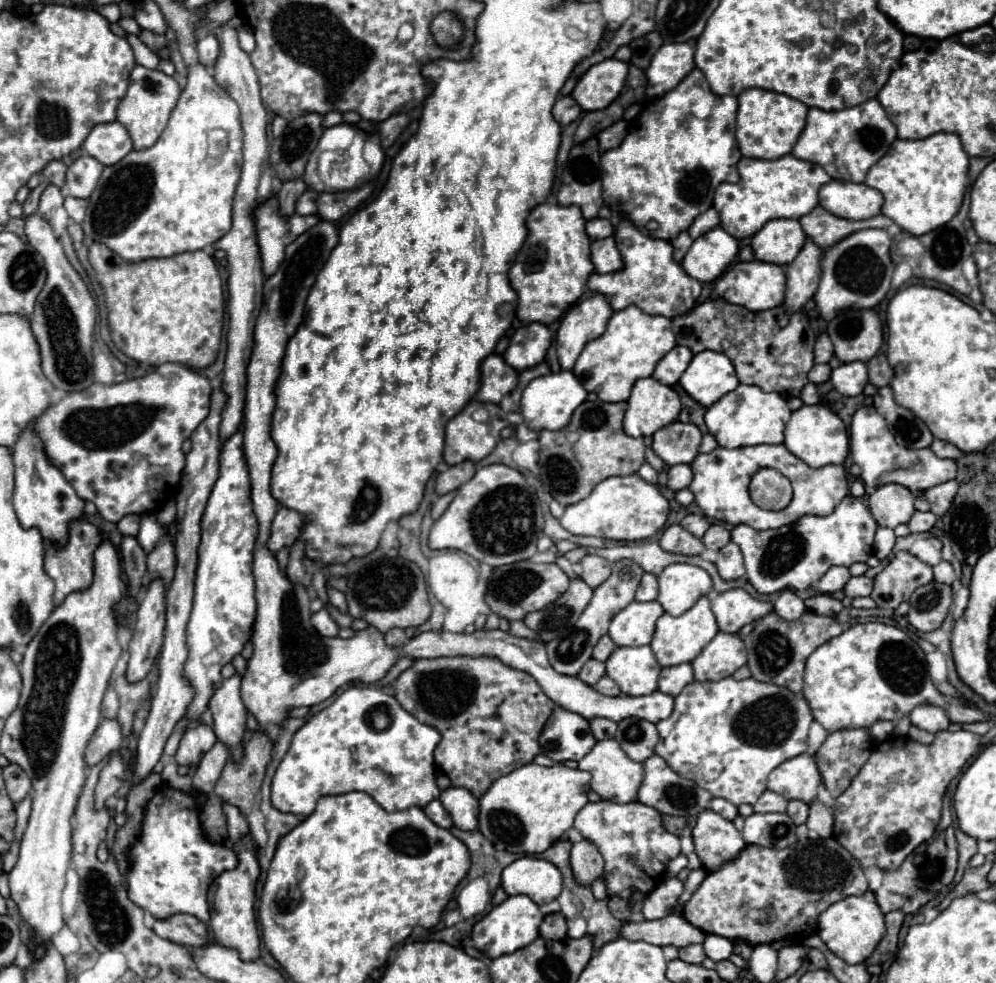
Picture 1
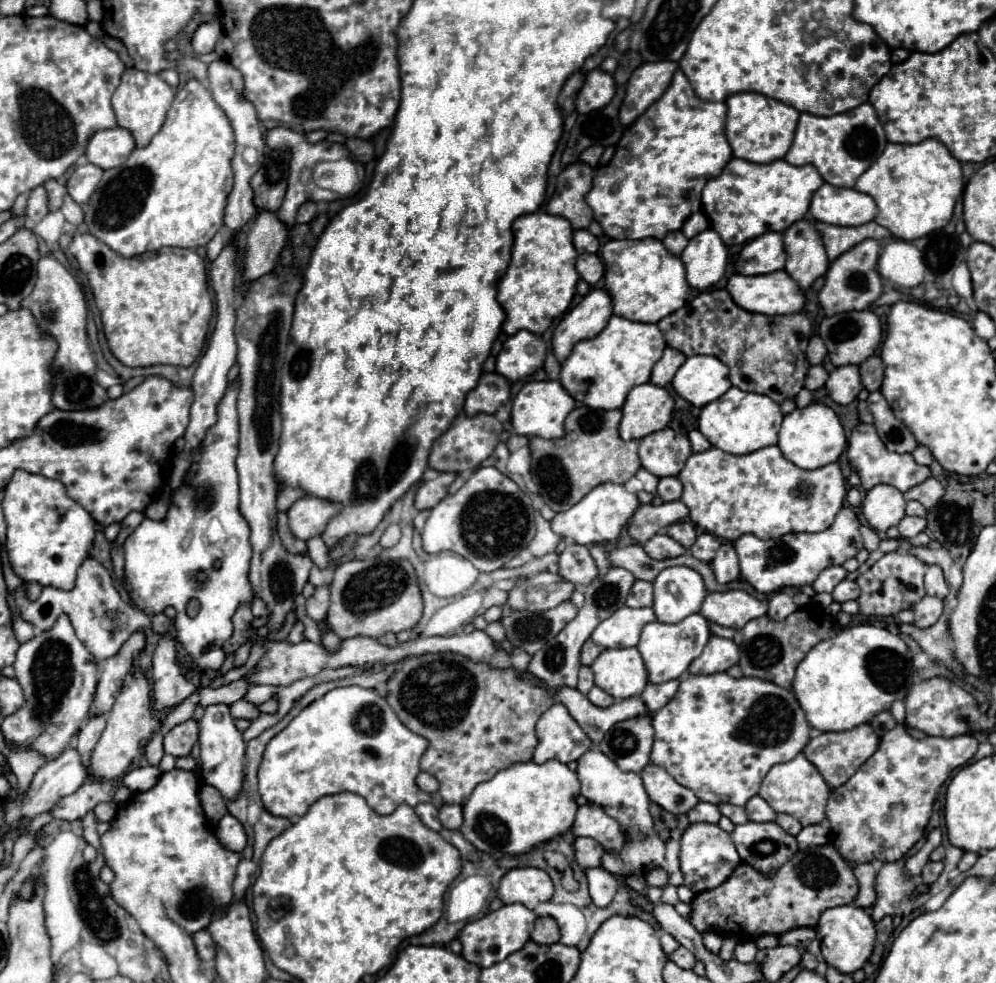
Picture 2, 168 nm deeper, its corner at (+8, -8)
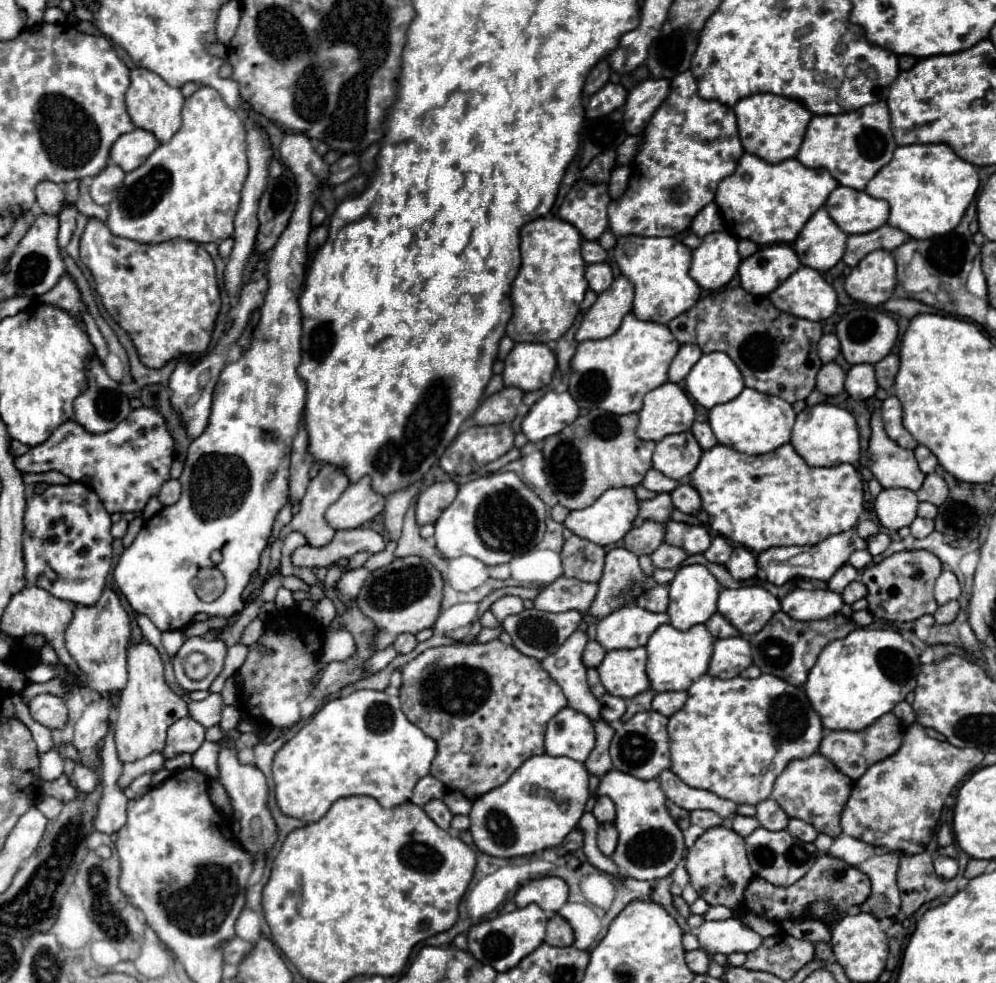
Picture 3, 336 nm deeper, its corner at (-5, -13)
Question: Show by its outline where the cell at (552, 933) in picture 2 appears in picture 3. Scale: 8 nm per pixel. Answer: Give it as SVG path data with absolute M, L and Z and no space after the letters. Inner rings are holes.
M553 916L547 922L547 944L551 946L571 946L573 944L573 930L565 918Z

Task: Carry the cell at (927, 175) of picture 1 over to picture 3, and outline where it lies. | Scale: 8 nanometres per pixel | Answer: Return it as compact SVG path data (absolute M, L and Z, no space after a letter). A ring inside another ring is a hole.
M911 144L911 146L899 146L893 152L893 158L889 164L885 164L875 178L867 184L865 192L873 198L881 198L885 202L889 202L891 206L891 214L887 224L905 232L907 236L915 238L915 240L927 240L927 238L935 238L939 234L949 234L951 230L955 230L967 210L967 206L973 202L975 194L979 188L979 176L977 176L977 168L965 160L961 160L951 146L947 144Z

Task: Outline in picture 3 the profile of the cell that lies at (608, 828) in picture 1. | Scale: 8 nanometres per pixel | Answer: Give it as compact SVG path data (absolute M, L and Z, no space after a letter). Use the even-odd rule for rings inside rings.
M597 798L597 804L593 808L593 816L599 824L615 824L615 804L611 798Z

